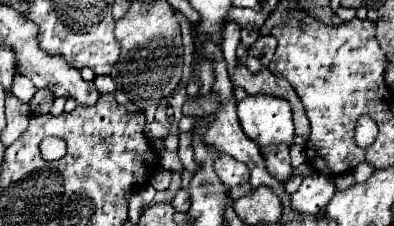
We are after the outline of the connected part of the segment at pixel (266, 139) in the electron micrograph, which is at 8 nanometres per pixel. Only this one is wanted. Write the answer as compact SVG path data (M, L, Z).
M249 95L237 103L243 133L259 147L287 143L293 145L291 107L285 99L271 95Z

